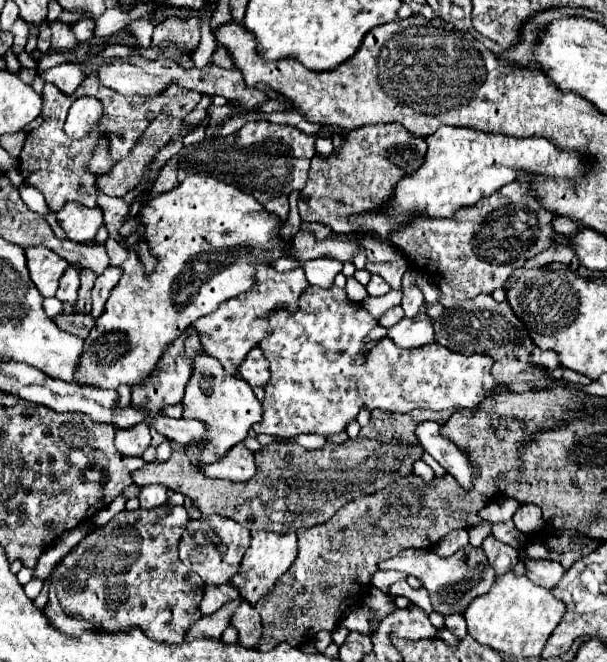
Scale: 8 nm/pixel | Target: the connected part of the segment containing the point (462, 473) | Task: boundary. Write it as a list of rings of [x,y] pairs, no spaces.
[[[436,422],[418,424],[416,436],[424,452],[428,452],[440,466],[444,466],[446,472],[452,474],[460,486],[464,486],[466,490],[472,490],[474,476],[472,476],[470,462],[466,460],[464,452],[460,452],[460,448],[454,442],[448,442],[440,434],[440,426]]]

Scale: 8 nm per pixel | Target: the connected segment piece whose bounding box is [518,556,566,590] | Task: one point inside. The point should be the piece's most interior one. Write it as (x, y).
(547, 573)

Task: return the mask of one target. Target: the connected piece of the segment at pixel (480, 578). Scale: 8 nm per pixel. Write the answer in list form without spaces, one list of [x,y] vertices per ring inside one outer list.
[[[470,544],[462,550],[458,550],[456,554],[452,554],[450,558],[440,558],[432,550],[408,548],[392,558],[392,570],[400,570],[400,572],[416,576],[422,582],[422,586],[430,592],[434,610],[438,610],[444,616],[464,612],[476,596],[490,590],[490,586],[494,584],[494,578],[496,578],[482,548],[472,548]]]

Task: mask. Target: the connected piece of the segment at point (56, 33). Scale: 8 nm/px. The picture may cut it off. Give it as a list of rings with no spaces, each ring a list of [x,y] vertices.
[[[52,20],[50,30],[52,30],[52,48],[64,46],[64,49],[71,50],[78,45],[78,40],[70,30],[70,24],[60,22],[60,20]]]

